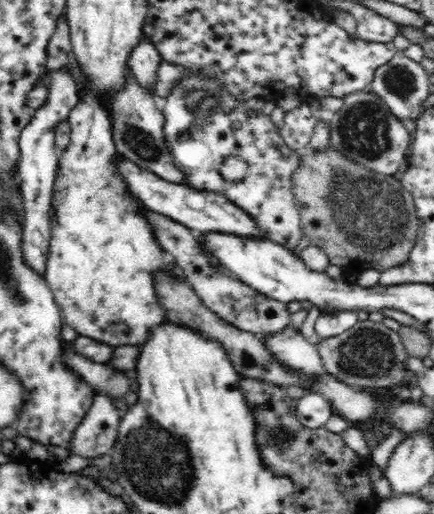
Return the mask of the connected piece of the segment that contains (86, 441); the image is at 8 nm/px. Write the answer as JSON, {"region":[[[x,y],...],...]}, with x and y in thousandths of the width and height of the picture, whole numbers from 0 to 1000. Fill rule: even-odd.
{"region":[[[224,765],[212,794],[191,807],[164,854],[159,881],[187,889],[228,889],[253,883],[270,858],[274,796],[240,767]]]}

